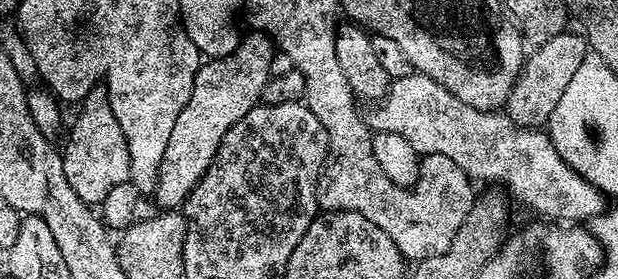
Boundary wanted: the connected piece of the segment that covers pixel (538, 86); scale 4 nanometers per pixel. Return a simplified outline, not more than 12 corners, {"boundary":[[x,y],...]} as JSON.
{"boundary":[[583,34],[548,37],[504,106],[520,128],[545,126],[584,62]]}

